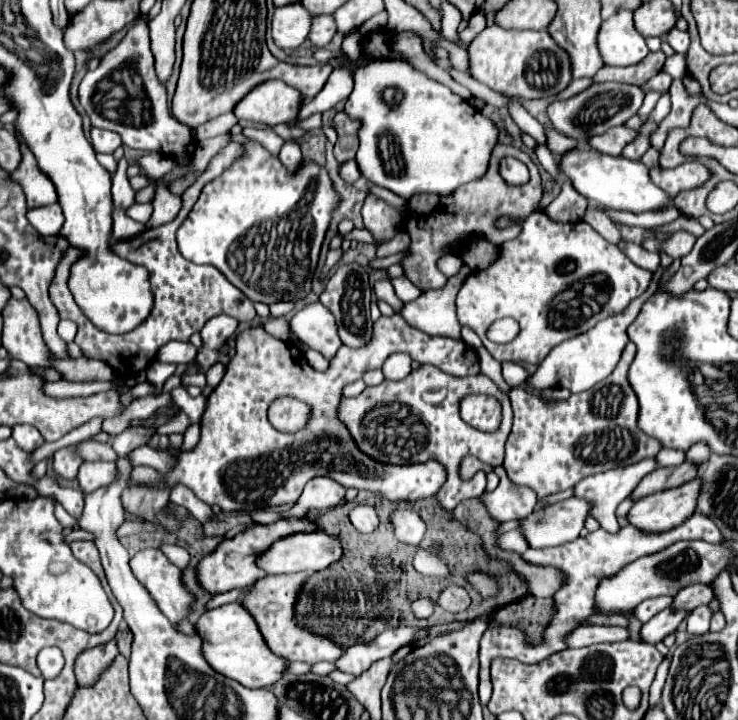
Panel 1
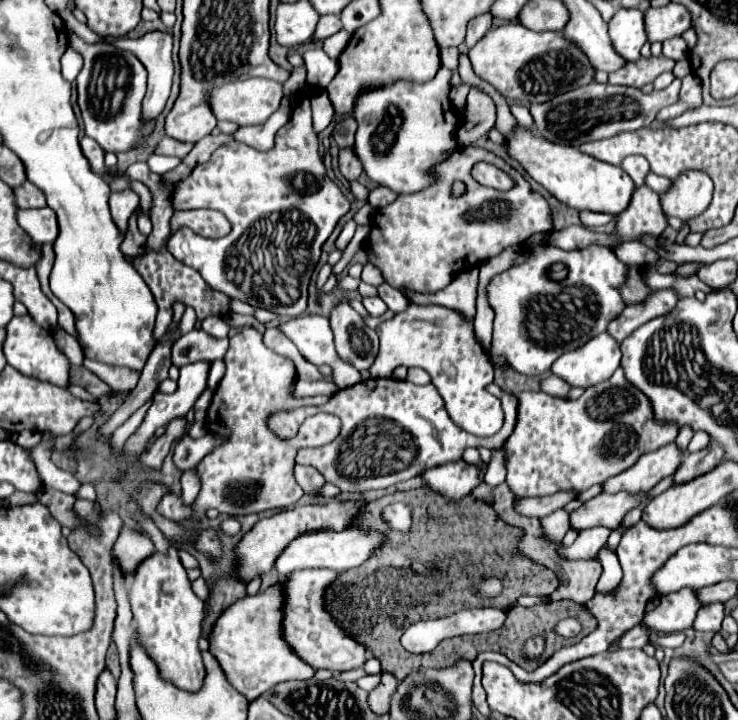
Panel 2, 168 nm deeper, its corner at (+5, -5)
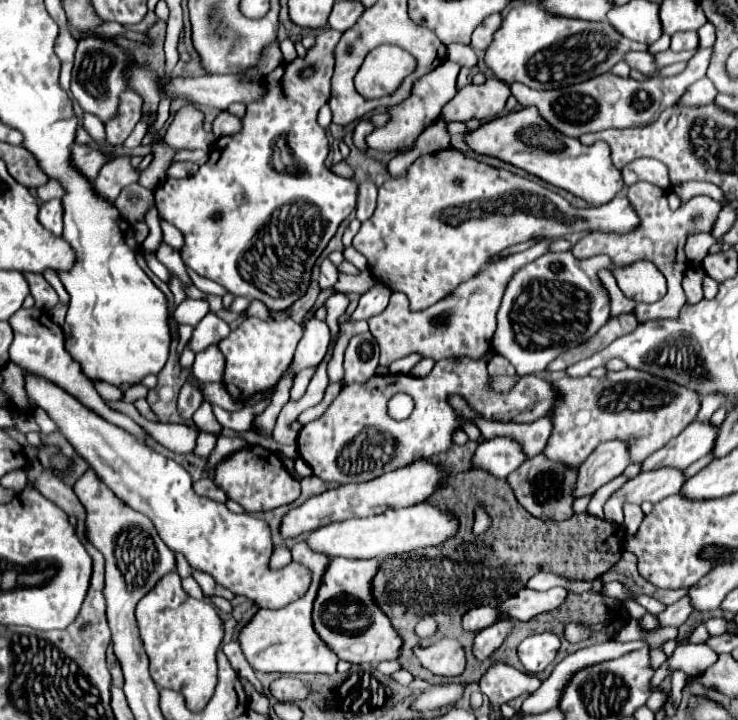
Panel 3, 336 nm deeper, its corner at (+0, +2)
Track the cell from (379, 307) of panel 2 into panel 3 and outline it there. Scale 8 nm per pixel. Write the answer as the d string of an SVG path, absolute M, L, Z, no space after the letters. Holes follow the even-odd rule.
M383 283L373 285L365 295L361 295L359 305L357 305L355 313L351 315L351 319L359 321L359 319L369 319L373 315L383 313L385 307L389 305L389 297L391 297L391 289L387 289L387 285L383 285Z

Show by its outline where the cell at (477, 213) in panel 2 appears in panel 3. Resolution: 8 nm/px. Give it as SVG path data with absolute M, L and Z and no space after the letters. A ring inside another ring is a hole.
M443 149L439 153L421 155L403 177L391 177L379 187L377 209L367 219L353 239L353 247L367 257L373 277L387 285L391 291L401 291L409 297L411 309L421 311L443 297L447 297L461 281L475 277L495 255L517 243L525 243L535 237L559 239L567 233L603 231L625 235L637 229L639 215L631 207L625 191L613 201L599 207L575 209L561 195L547 191L535 181L513 175L505 169L493 169L485 163L469 159L455 149Z

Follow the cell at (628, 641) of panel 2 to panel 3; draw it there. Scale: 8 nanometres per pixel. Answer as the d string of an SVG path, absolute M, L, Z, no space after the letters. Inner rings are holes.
M683 597L679 599L677 603L669 605L661 615L659 615L659 621L661 621L661 627L667 627L667 625L683 625L687 621L687 617L693 613L693 605L691 605L691 599L689 597Z

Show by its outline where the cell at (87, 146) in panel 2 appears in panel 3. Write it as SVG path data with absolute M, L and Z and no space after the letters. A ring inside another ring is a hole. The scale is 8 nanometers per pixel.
M83 145L71 147L71 165L87 179L93 181L103 167L103 157L99 153L91 153L91 149L83 149Z

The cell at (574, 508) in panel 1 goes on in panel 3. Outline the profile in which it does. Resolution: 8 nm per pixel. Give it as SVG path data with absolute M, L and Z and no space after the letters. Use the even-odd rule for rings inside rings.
M661 467L653 471L643 471L637 477L633 477L629 483L625 483L607 503L605 503L605 519L621 523L623 521L623 503L659 503L669 495L679 493L687 477L681 469L675 467Z

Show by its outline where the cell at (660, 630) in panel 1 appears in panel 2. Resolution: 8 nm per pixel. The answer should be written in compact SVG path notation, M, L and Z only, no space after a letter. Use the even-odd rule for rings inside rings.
M686 588L682 592L662 596L660 604L652 612L644 614L644 622L662 634L686 630L694 622L698 608L700 604L696 598L696 590Z

